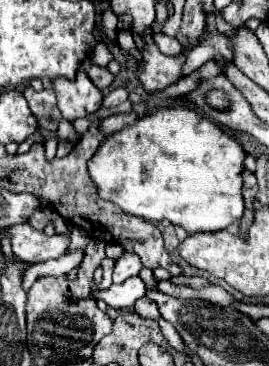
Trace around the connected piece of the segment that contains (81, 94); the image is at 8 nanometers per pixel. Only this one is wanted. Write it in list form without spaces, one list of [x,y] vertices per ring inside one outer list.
[[[80,66],[74,80],[54,78],[52,88],[56,92],[58,108],[64,120],[76,120],[92,114],[102,104],[102,92],[92,84],[88,74],[84,72],[84,66]]]

